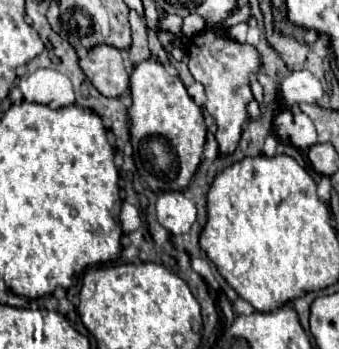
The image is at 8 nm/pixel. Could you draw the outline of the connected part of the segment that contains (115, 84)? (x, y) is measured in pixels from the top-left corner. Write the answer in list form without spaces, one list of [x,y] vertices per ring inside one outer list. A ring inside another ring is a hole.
[[[102,44],[92,48],[88,56],[80,60],[80,68],[94,88],[108,98],[120,98],[130,88],[130,76],[124,68],[122,52],[114,46]]]

